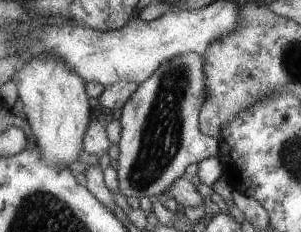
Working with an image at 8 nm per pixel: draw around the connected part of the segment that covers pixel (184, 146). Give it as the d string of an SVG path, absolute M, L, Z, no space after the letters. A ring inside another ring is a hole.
M195 52L179 54L175 58L161 62L153 76L149 76L131 94L131 98L121 108L123 115L118 121L121 124L121 134L118 143L117 178L119 192L127 199L158 197L169 191L177 178L186 175L187 167L191 164L199 165L203 160L219 157L219 139L207 137L199 129L199 114L206 100L205 94L203 62Z

